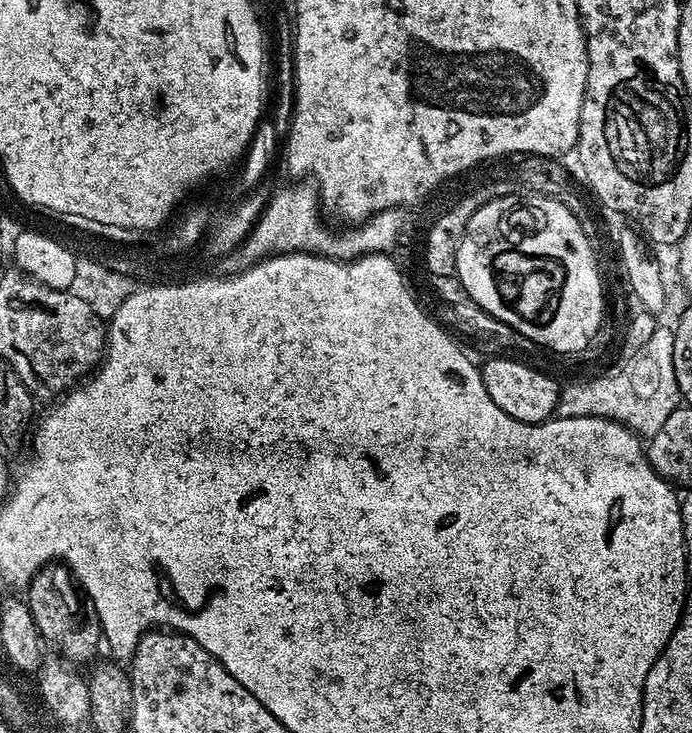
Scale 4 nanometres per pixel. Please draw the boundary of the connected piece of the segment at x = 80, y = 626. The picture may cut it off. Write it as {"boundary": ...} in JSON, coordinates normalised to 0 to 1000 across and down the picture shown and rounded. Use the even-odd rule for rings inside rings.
{"boundary":[[[71,767],[56,775],[40,795],[38,823],[49,843],[49,854],[55,854],[58,861],[59,874],[69,877],[71,873],[85,894],[94,895],[100,903],[111,909],[123,909],[121,906],[127,905],[132,907],[140,899],[137,895],[142,862],[134,851],[136,836],[124,823],[103,775],[85,767]]]}

